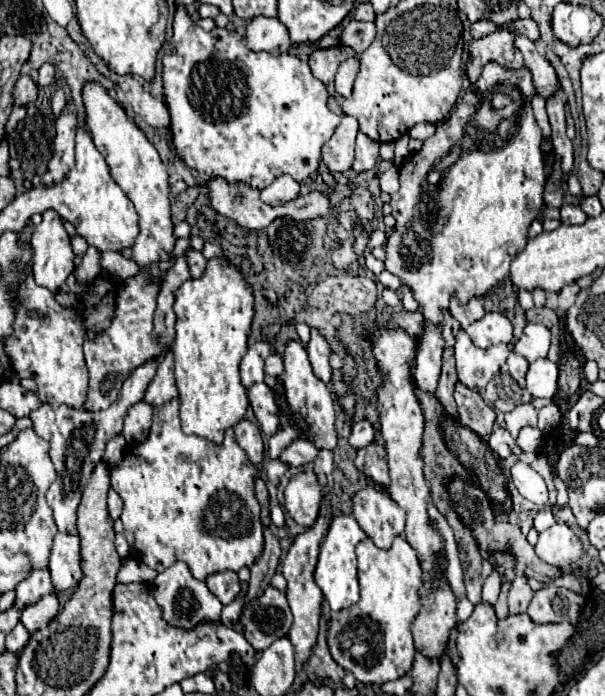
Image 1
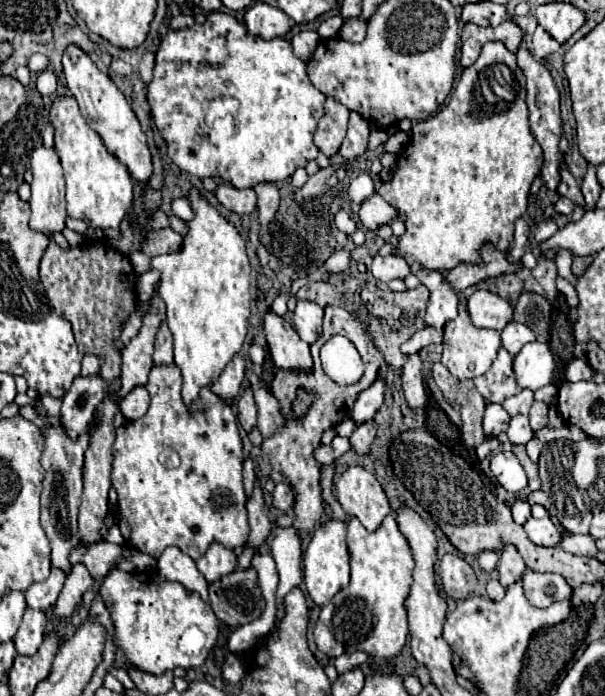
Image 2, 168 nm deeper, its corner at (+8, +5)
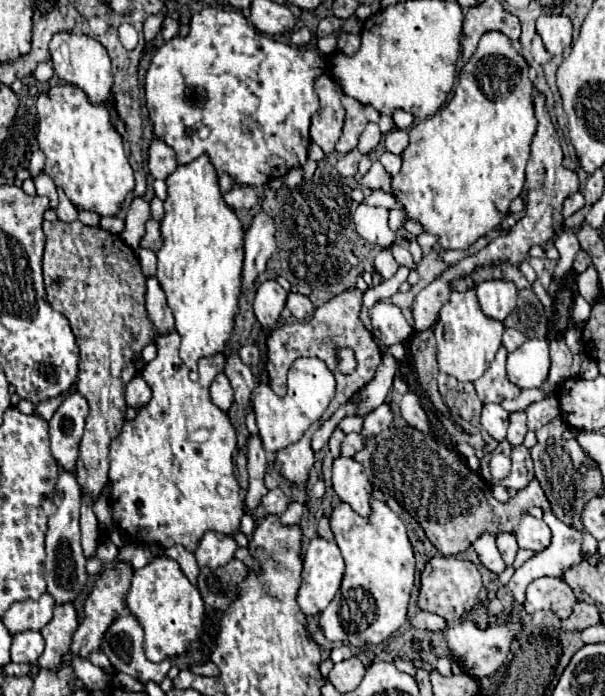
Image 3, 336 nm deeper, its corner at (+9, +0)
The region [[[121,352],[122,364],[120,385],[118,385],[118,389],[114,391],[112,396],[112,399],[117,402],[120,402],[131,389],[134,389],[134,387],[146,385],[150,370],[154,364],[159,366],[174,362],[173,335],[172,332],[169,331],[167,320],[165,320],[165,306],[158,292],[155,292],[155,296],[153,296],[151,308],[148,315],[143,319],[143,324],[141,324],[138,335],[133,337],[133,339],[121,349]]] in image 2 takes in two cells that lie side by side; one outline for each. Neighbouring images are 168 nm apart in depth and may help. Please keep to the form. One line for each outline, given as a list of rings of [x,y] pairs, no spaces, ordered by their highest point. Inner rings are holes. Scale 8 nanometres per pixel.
[[[155,292],[151,308],[143,319],[138,335],[121,349],[120,385],[112,396],[114,401],[120,402],[131,389],[145,386],[148,382],[150,370],[155,364],[153,352],[156,331],[163,320],[165,320],[165,306],[158,292]]]
[[[163,320],[156,331],[153,362],[157,366],[174,362],[173,335],[169,331],[167,320]]]

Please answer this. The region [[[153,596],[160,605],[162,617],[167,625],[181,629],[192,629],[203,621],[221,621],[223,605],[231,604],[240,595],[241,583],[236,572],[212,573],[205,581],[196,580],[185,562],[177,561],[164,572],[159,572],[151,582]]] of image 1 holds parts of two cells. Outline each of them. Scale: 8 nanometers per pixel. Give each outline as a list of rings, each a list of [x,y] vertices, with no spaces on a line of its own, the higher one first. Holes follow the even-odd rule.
[[[177,561],[164,572],[159,572],[156,579],[151,582],[153,596],[160,605],[162,617],[167,625],[181,629],[192,629],[203,621],[215,622],[221,621],[223,605],[208,590],[205,581],[196,580],[190,572],[185,562]]]
[[[236,572],[212,573],[212,576],[208,576],[208,579],[205,580],[205,584],[222,605],[234,602],[241,592],[241,583]]]

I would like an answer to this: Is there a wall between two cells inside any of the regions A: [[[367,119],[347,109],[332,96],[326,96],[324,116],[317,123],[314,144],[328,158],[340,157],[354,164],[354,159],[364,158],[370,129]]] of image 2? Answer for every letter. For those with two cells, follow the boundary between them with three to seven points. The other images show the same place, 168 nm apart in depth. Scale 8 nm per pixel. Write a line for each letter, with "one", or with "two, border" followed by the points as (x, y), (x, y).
A: two, border (350, 111), (346, 131), (337, 150), (338, 156)

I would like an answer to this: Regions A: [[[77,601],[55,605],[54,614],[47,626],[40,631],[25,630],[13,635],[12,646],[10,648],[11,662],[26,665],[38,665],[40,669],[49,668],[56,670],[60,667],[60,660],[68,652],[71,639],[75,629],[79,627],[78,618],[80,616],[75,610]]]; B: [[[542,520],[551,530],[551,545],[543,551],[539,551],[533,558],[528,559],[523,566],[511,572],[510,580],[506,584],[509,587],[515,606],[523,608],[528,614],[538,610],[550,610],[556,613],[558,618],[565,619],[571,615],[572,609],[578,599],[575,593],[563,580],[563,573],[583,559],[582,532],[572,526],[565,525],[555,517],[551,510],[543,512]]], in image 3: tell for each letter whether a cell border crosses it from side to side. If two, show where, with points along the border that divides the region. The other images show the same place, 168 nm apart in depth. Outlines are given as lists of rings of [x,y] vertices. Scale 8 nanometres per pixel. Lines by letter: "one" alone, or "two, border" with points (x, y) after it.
A: two, border (40, 631), (44, 639), (44, 646), (43, 651), (36, 660), (37, 664)
B: two, border (562, 577), (557, 577), (553, 574), (533, 579), (525, 589), (522, 607)

